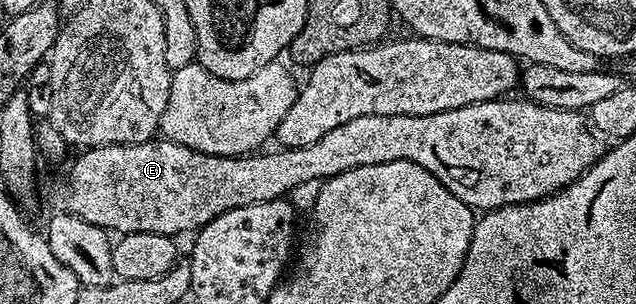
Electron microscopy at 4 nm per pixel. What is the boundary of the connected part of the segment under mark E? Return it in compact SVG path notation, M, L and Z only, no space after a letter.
M512 98L491 99L433 115L354 117L354 121L346 121L346 125L338 125L338 129L330 129L326 137L318 137L318 141L310 145L265 150L239 157L207 155L163 137L130 145L90 147L77 154L80 156L73 161L68 176L53 189L52 203L61 212L82 217L82 221L90 221L109 233L129 235L149 231L180 237L183 231L199 231L214 221L214 217L230 209L283 199L290 195L290 191L296 191L315 179L333 179L355 167L382 165L386 161L414 161L414 165L422 165L422 169L426 169L426 173L434 173L434 177L438 177L438 181L442 181L442 185L446 185L458 201L480 213L508 205L533 203L560 191L589 171L602 154L602 139L581 112L550 109L541 103L533 103L531 99Z

